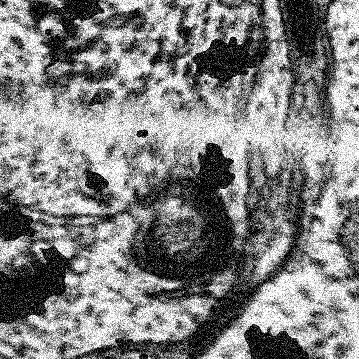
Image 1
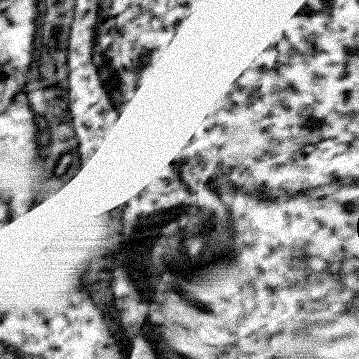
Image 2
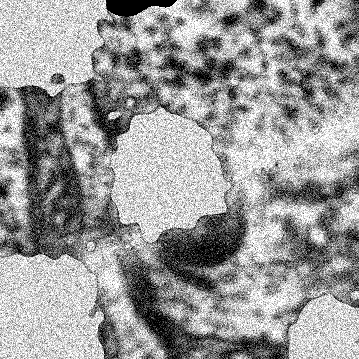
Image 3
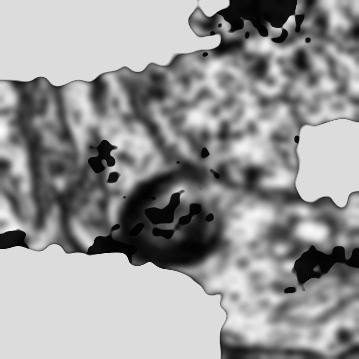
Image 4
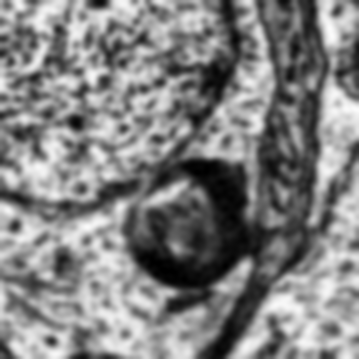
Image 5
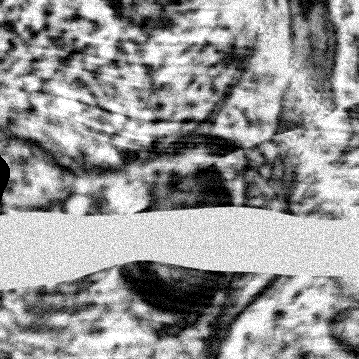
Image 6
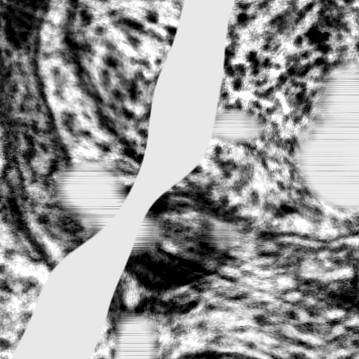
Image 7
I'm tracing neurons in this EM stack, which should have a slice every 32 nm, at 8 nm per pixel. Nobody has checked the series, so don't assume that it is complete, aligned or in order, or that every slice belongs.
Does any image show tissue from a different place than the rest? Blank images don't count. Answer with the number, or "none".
none

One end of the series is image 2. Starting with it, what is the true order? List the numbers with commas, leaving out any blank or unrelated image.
2, 5, 3, 6, 4, 1, 7

